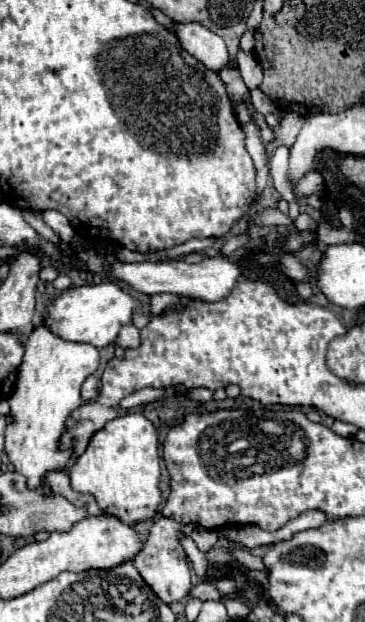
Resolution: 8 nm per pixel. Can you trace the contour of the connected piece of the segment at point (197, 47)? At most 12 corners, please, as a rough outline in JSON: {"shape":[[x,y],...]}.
{"shape":[[174,23],[190,55],[210,71],[228,63],[224,39],[200,23]]}

